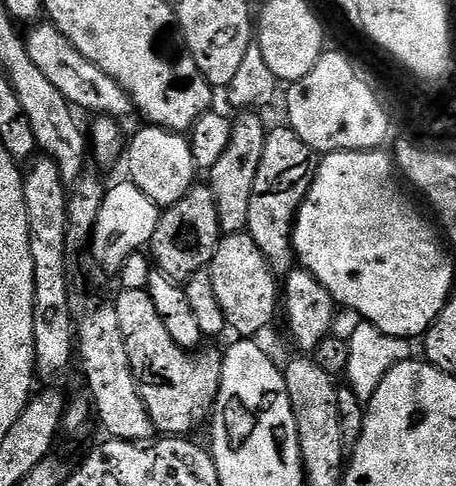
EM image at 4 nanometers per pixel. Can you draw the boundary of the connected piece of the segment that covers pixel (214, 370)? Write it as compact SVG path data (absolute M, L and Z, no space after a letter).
M122 290L119 298L113 299L116 308L116 316L120 316L120 332L124 332L124 344L128 348L128 360L134 373L134 379L138 385L140 396L144 400L144 408L148 408L148 416L154 424L155 431L162 436L190 436L193 430L202 421L211 417L214 408L214 398L202 398L198 389L202 382L210 382L210 386L217 388L222 375L222 363L219 361L219 351L199 349L191 352L180 348L168 331L164 329L164 320L156 312L152 305L152 296L145 290Z

